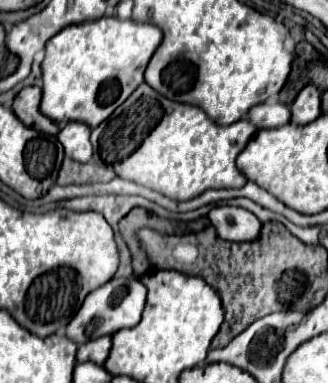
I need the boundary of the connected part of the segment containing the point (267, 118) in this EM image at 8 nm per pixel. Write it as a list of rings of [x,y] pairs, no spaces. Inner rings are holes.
[[[267,100],[263,104],[257,104],[249,110],[249,122],[253,122],[255,128],[279,128],[285,126],[291,120],[291,110],[289,106]]]

